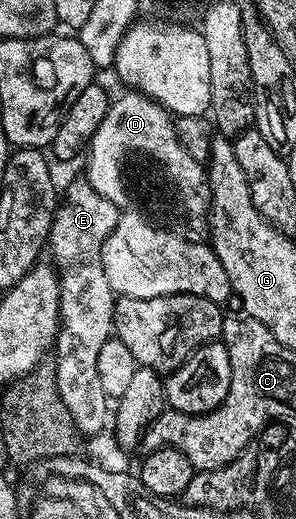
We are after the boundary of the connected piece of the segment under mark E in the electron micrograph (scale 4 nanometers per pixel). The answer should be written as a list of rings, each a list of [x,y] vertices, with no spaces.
[[[78,178],[66,186],[65,192],[63,188],[47,241],[48,255],[53,255],[51,263],[57,270],[61,311],[61,327],[57,330],[55,345],[57,390],[78,433],[85,435],[86,432],[89,436],[95,435],[104,424],[106,427],[111,412],[110,401],[103,394],[99,370],[95,370],[95,366],[103,342],[114,335],[115,294],[111,282],[107,282],[107,274],[103,274],[103,242],[115,228],[115,222],[119,222],[121,213],[118,204],[107,202],[107,198],[94,190],[88,180]]]

